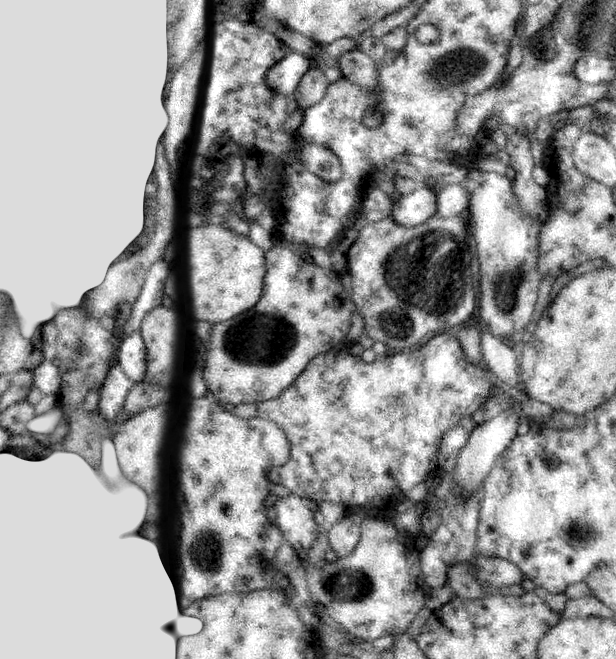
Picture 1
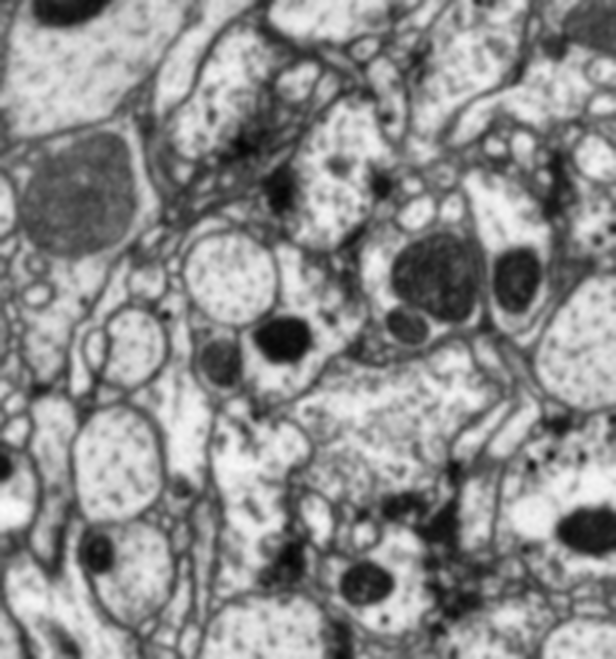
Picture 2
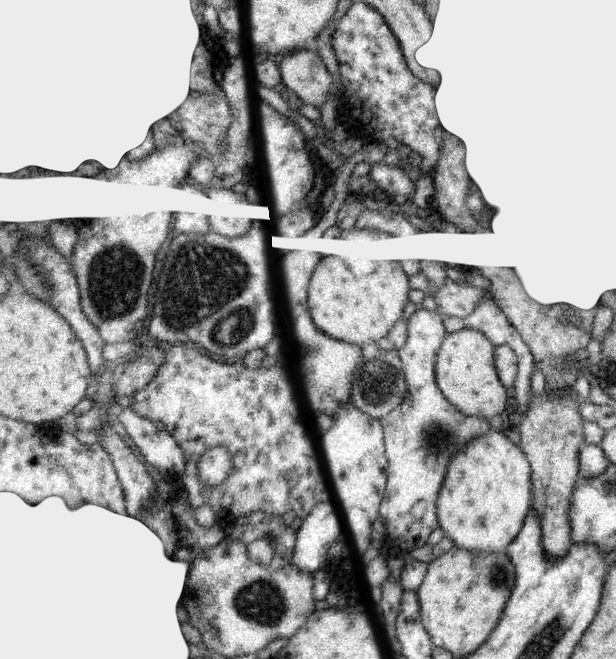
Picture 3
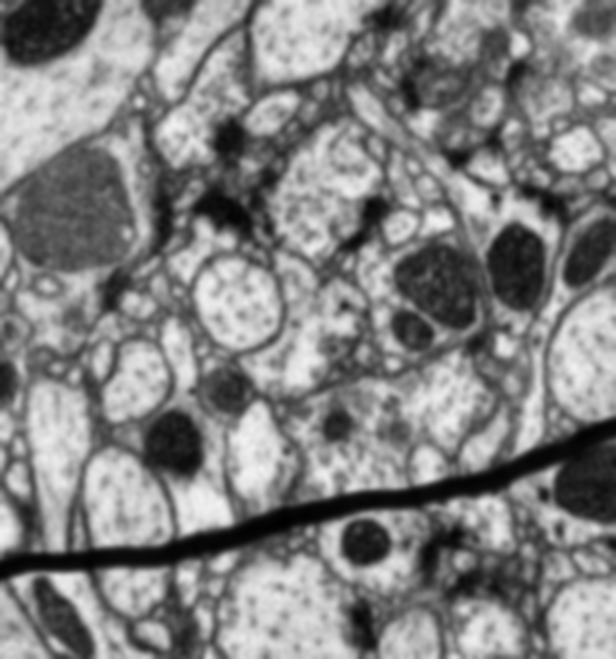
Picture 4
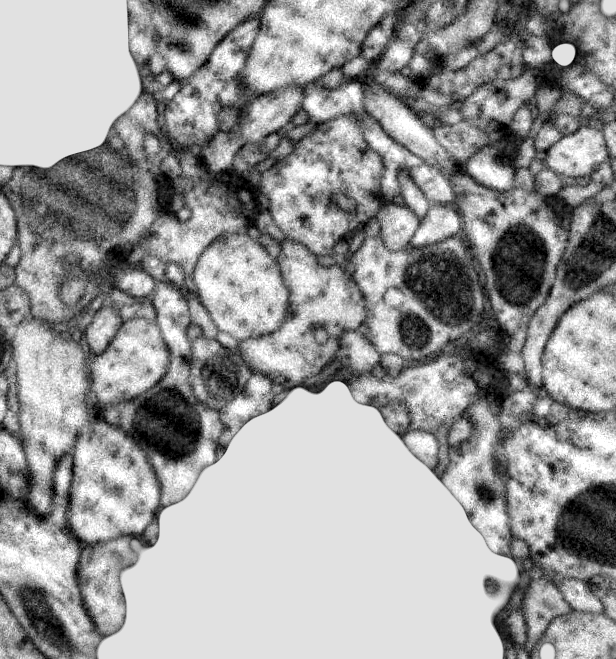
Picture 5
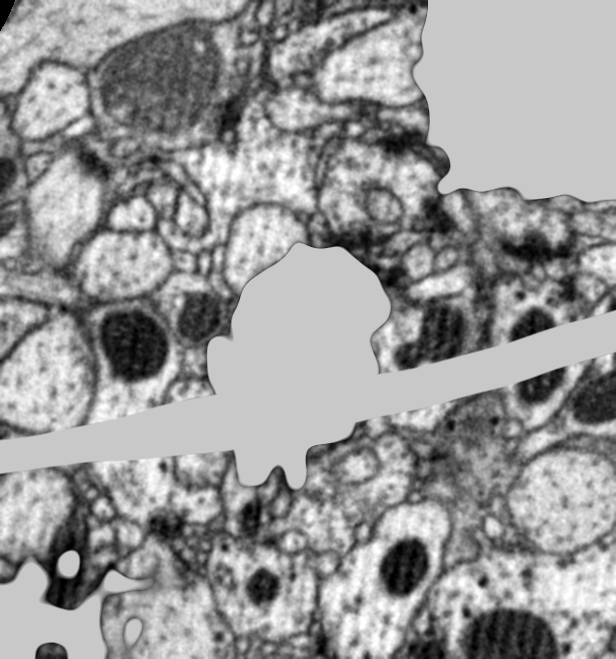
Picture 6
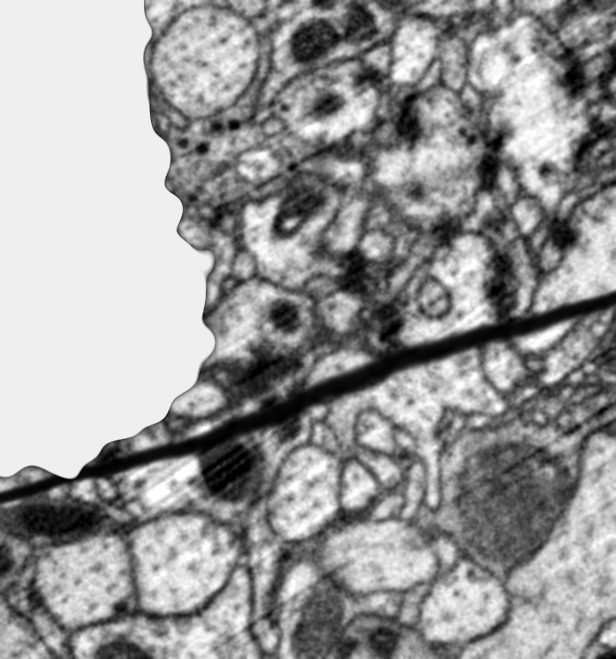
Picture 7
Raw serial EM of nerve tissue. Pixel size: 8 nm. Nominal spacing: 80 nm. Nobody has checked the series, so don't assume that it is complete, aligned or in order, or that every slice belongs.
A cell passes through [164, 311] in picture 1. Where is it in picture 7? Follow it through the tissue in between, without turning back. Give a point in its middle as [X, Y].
[306, 493]

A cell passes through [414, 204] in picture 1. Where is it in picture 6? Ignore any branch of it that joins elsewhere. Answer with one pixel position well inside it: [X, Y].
[416, 262]

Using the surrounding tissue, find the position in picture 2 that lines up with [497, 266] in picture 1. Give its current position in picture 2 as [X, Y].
[504, 267]

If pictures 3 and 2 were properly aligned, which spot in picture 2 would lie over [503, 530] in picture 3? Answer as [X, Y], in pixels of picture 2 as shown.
[94, 510]

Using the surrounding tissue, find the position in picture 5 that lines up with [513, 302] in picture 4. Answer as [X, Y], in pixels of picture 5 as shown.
[512, 301]

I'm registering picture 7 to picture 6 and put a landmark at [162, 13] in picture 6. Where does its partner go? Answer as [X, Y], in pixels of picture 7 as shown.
[575, 515]

